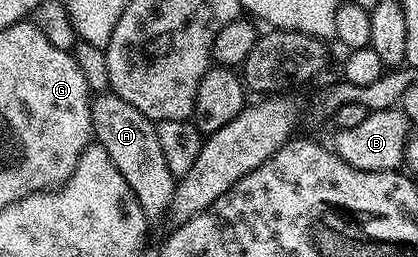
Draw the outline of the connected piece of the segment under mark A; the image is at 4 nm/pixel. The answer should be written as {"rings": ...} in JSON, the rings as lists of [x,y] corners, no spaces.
{"rings":[[[105,92],[97,95],[92,101],[91,122],[97,145],[106,149],[106,154],[110,156],[118,172],[125,177],[144,214],[150,220],[156,220],[163,213],[165,215],[176,190],[176,179],[166,165],[159,147],[156,125],[152,119],[116,94]]]}

